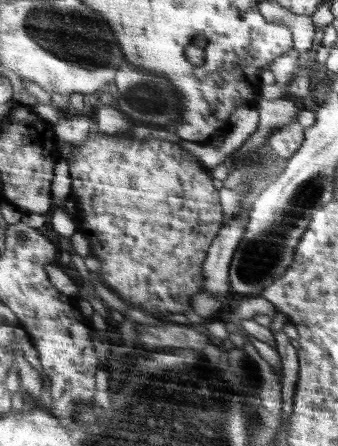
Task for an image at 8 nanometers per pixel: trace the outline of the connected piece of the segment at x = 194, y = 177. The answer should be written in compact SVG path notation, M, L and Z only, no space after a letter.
M98 121L93 122L85 142L74 147L74 156L69 161L74 195L82 199L80 207L86 213L78 223L82 233L90 239L94 255L102 261L104 281L122 300L142 305L156 317L161 313L194 311L192 299L204 292L207 285L204 263L226 224L225 207L214 177L202 167L202 161L196 159L194 153L178 143L130 137L128 132L106 133Z

